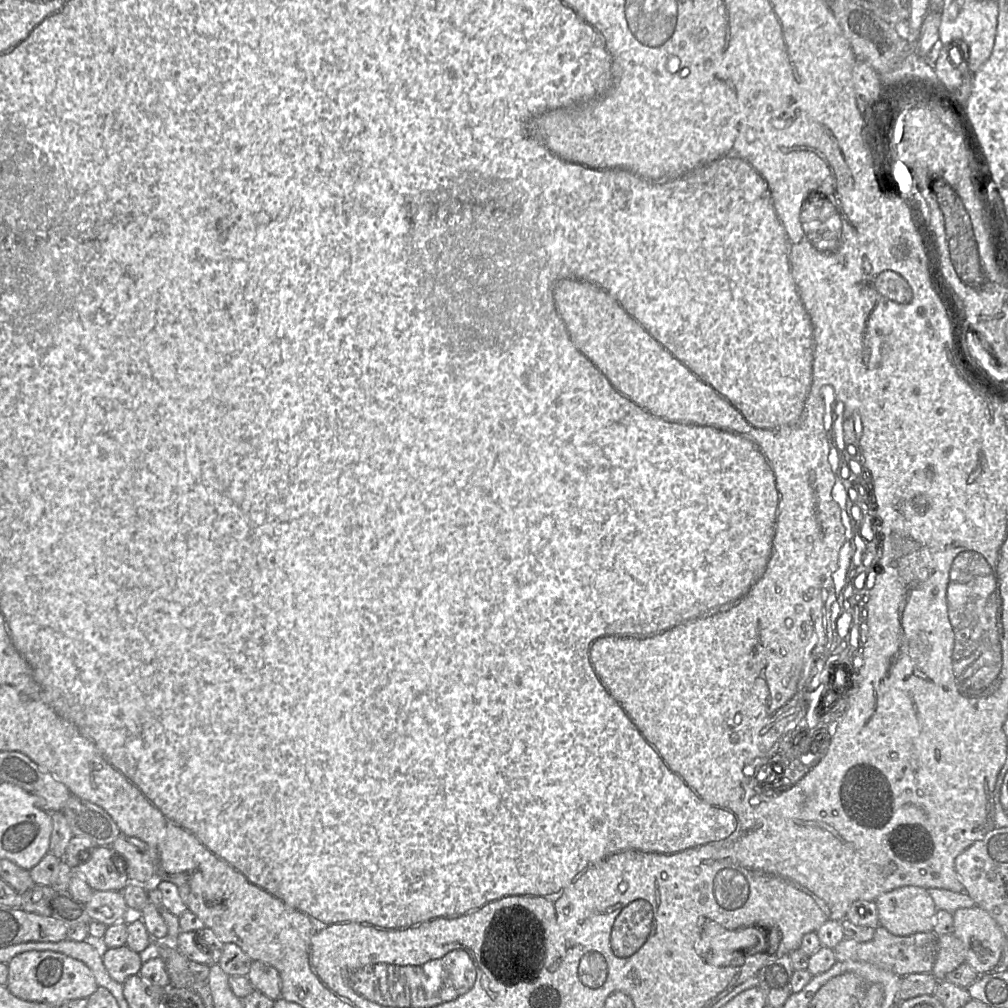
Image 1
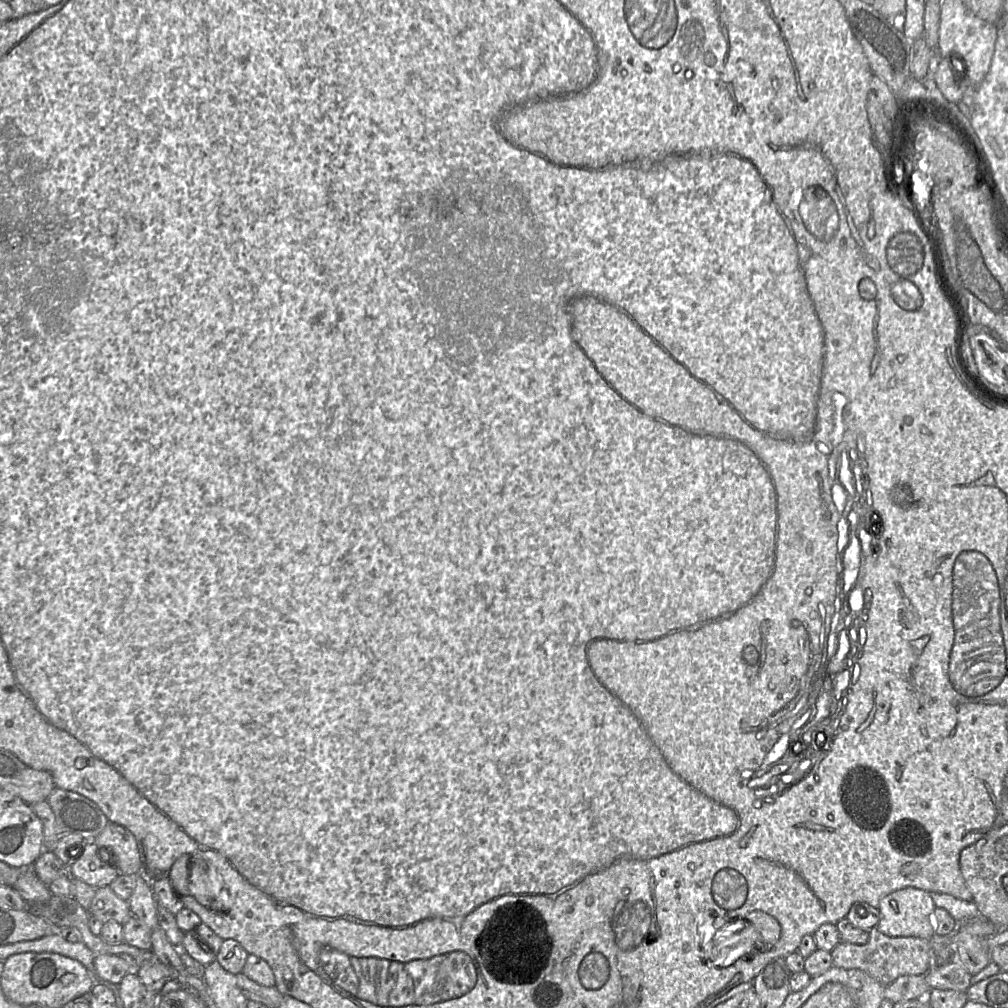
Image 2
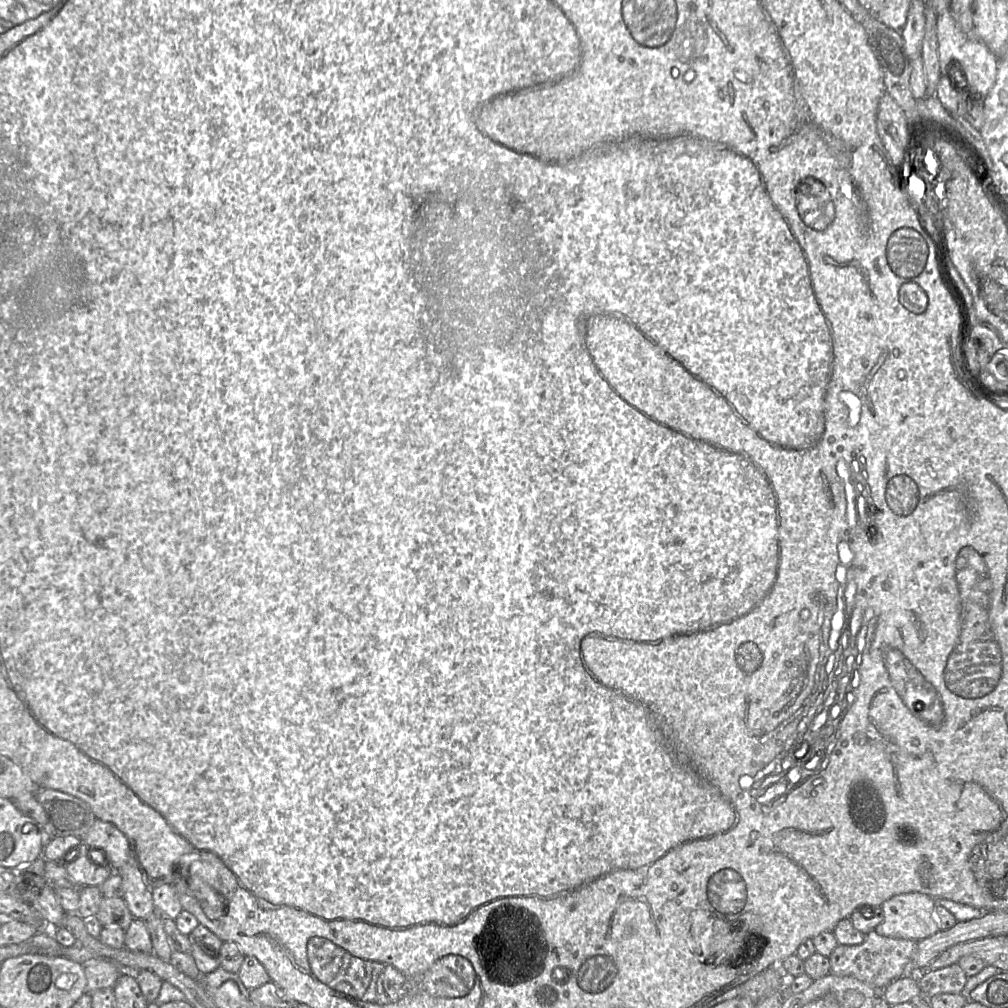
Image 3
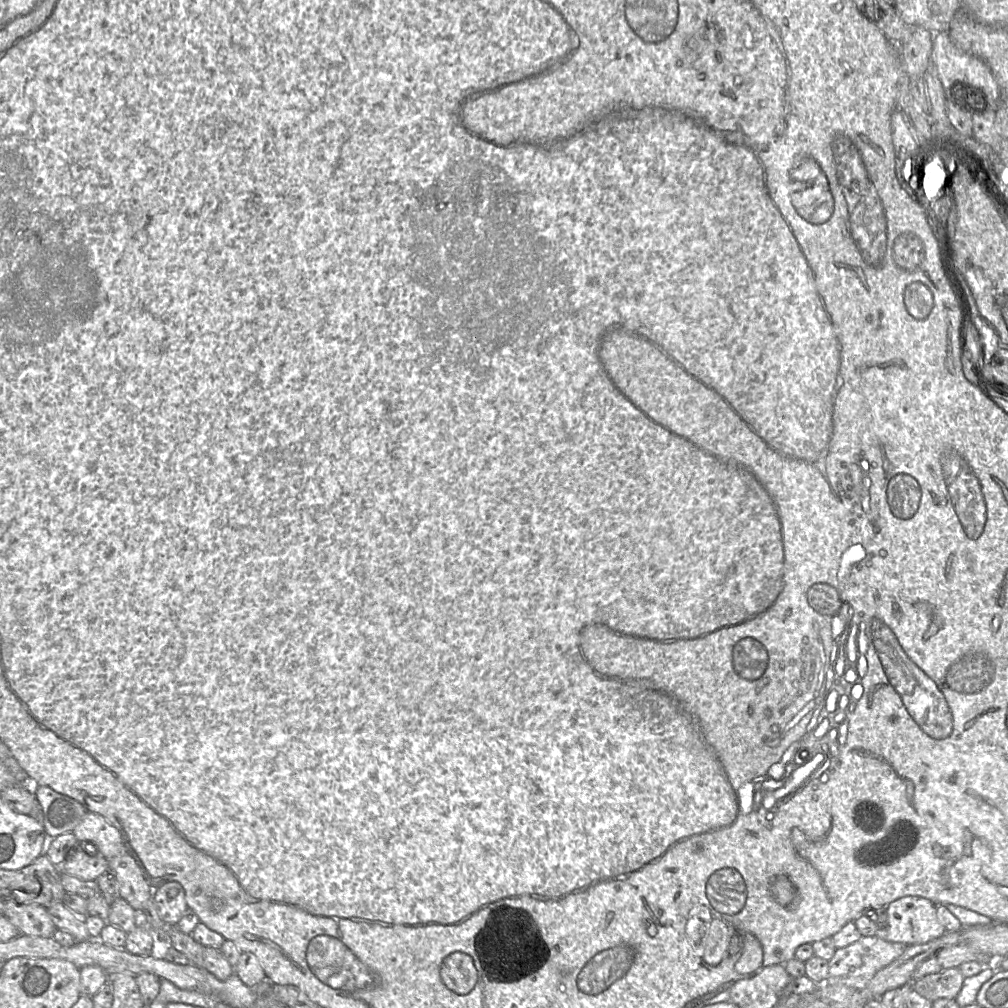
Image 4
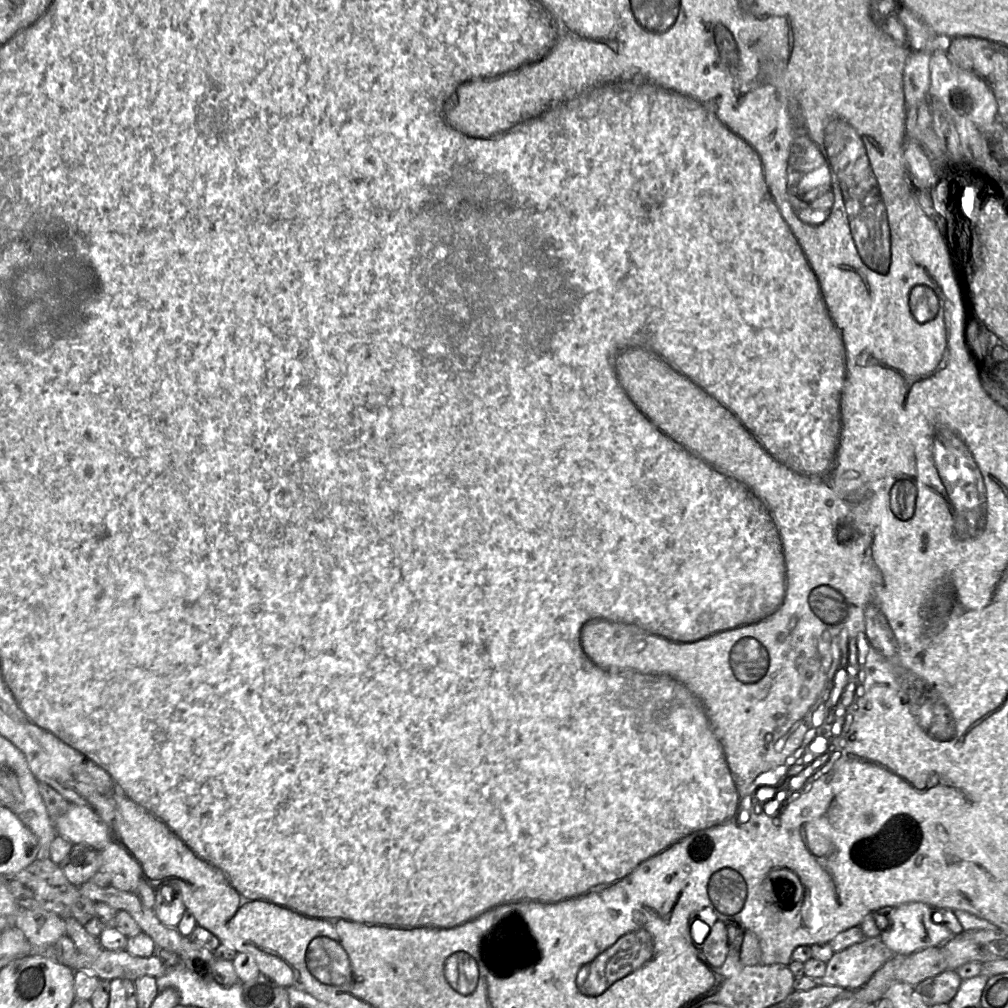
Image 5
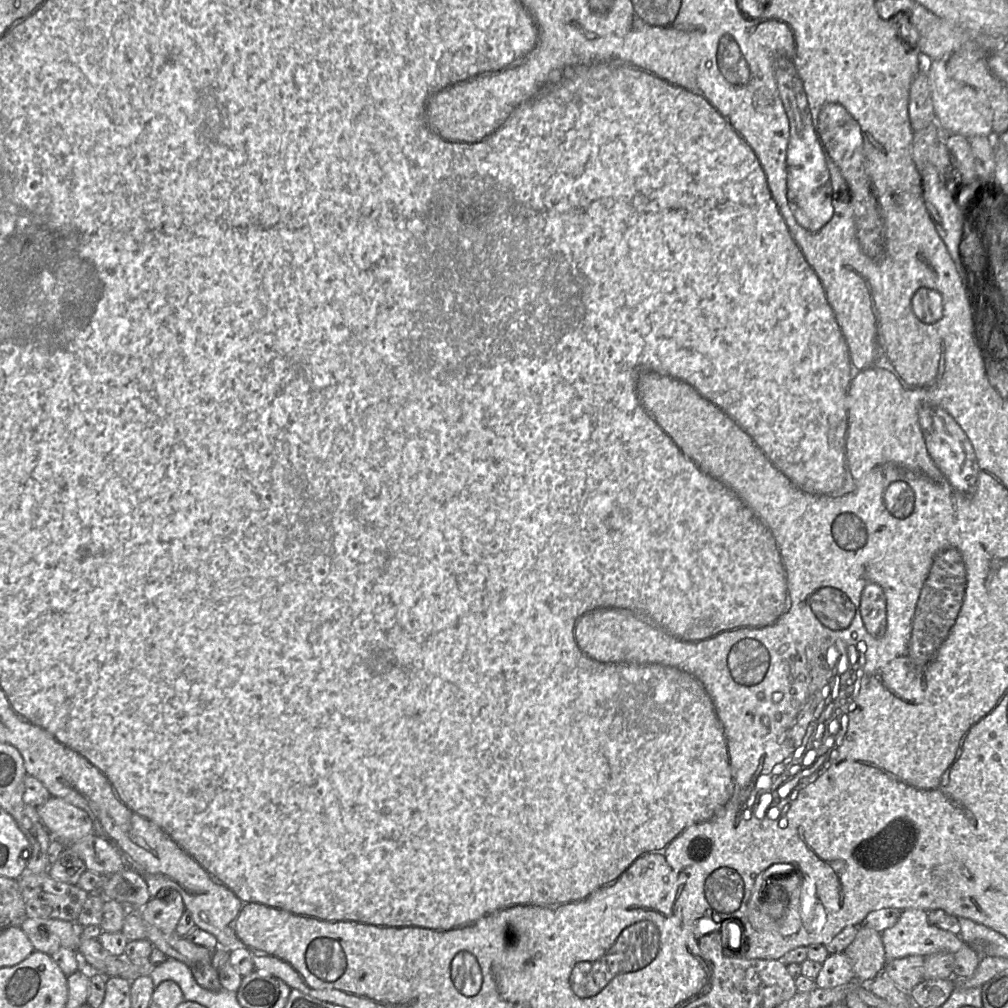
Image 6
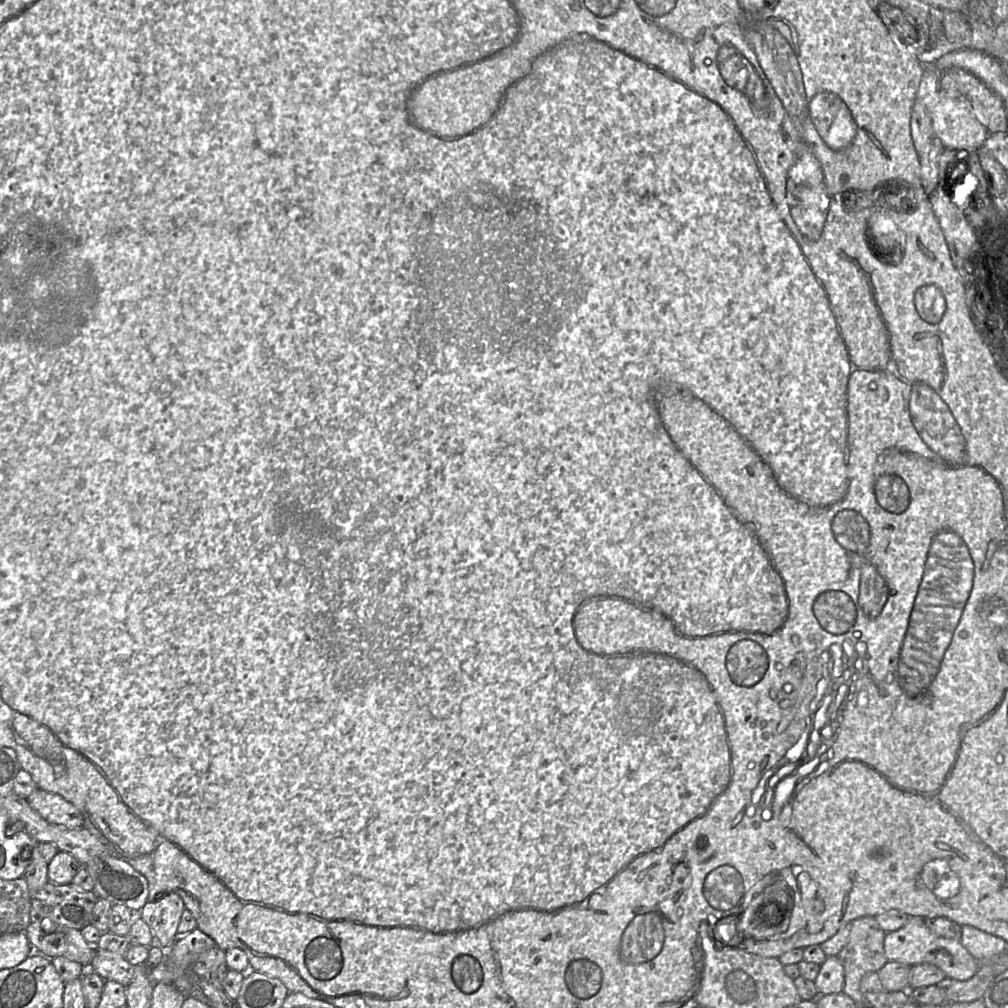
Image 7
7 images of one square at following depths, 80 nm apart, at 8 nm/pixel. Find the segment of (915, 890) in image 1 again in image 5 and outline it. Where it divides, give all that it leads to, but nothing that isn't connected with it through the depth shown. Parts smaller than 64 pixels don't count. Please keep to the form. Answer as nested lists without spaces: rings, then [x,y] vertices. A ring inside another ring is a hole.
[[[922,902],[892,907],[891,924],[879,939],[894,955],[909,956],[917,951],[939,947],[954,935],[933,920],[933,908]]]

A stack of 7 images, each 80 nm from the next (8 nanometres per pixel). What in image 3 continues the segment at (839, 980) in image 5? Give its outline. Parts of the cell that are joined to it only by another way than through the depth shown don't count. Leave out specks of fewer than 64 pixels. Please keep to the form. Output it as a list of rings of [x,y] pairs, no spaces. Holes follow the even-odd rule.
[[[876,931],[865,935],[860,945],[838,945],[830,954],[830,971],[837,976],[858,979],[877,991],[882,991],[890,983],[901,978],[905,966],[914,958],[917,941],[894,939],[880,936]]]

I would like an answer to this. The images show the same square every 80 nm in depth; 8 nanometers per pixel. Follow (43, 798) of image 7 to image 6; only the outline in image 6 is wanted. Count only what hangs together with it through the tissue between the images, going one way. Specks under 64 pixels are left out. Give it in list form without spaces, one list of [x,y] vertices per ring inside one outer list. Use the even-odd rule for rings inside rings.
[[[50,796],[46,802],[38,805],[36,809],[42,822],[52,834],[53,838],[58,838],[66,846],[95,832],[93,820],[85,810],[59,797]]]

